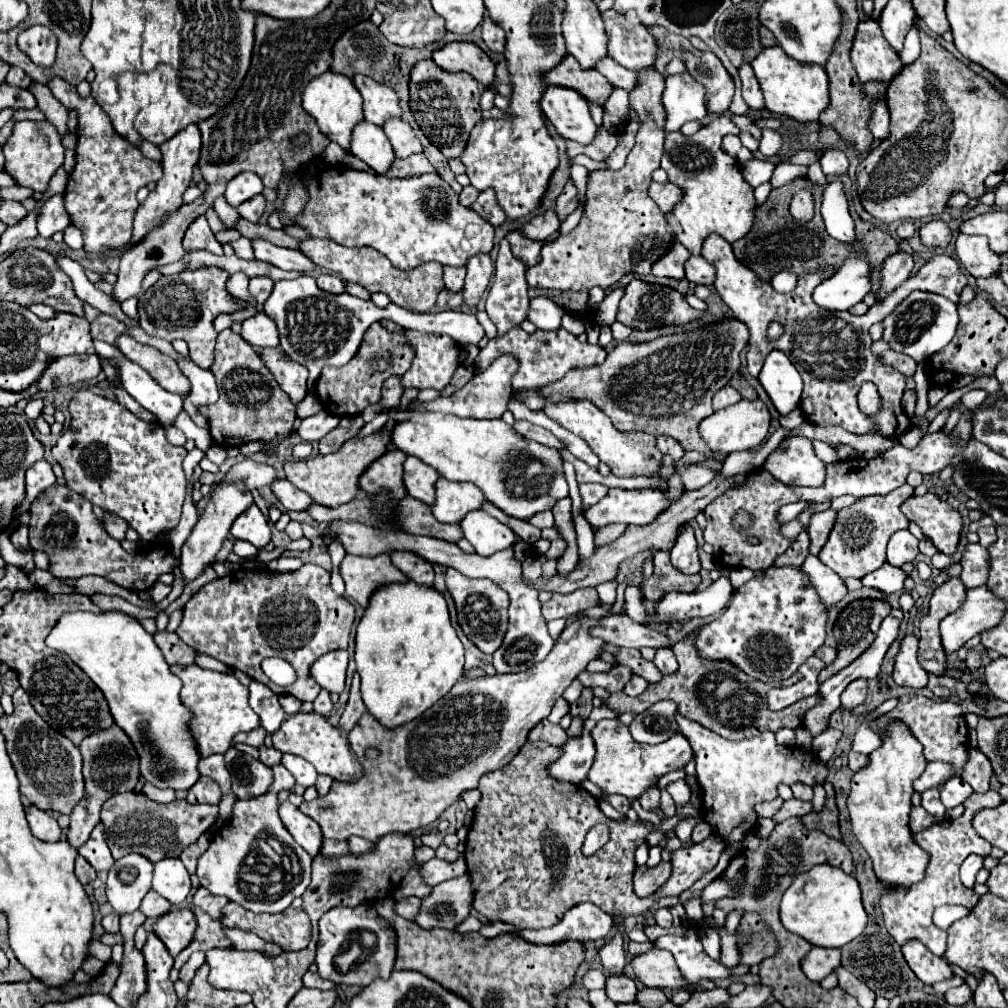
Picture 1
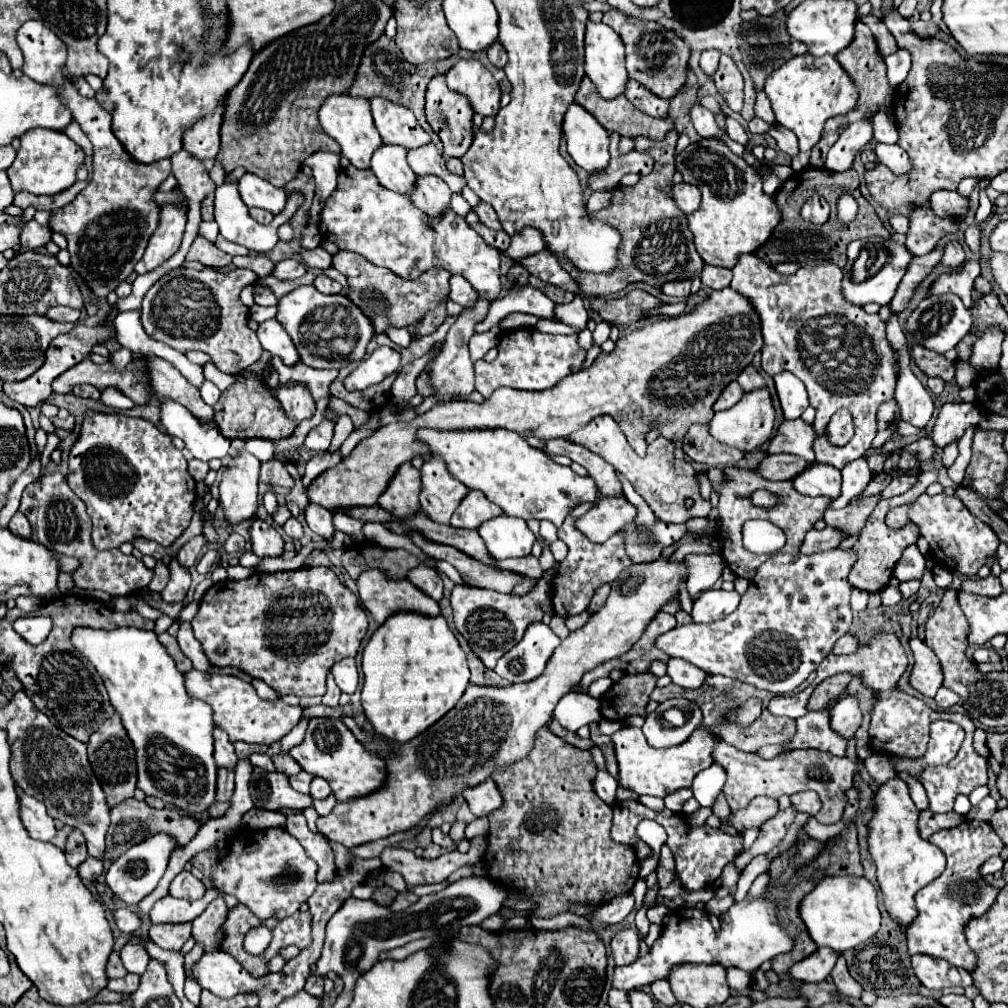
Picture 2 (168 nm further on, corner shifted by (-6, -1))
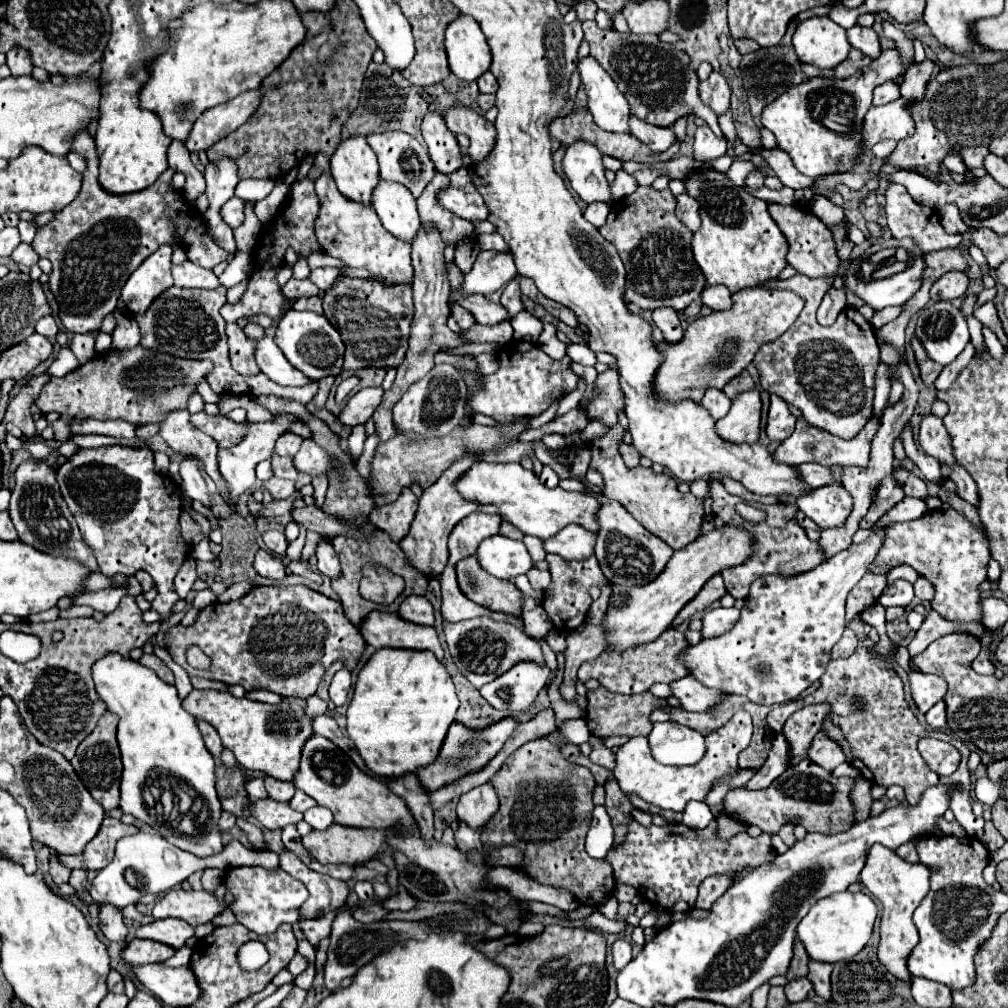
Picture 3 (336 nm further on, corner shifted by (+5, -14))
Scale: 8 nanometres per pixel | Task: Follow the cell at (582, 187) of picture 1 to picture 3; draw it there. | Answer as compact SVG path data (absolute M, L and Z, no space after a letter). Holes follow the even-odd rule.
M572 144L564 156L564 172L570 180L570 186L586 202L604 202L612 204L610 184L604 176L602 154L592 148L592 144Z

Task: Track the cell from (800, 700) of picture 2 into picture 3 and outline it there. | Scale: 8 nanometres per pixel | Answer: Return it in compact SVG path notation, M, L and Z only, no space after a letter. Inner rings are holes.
M858 646L850 658L828 662L826 674L820 678L820 688L814 694L774 708L766 718L768 726L780 734L784 722L796 710L808 706L808 704L824 704L824 702L834 712L834 724L840 726L844 738L848 740L852 756L856 760L860 760L872 772L874 784L882 784L886 788L892 784L902 786L906 800L910 804L916 804L916 800L920 800L922 792L926 788L930 788L932 784L962 784L964 792L954 794L954 800L949 809L954 812L955 819L966 828L968 836L976 836L976 840L980 840L980 836L984 834L984 818L976 818L972 814L972 806L970 806L970 772L967 767L970 752L960 740L954 740L952 736L938 732L938 730L926 730L918 722L918 718L912 714L908 702L904 700L902 680L898 678L896 672L888 670L882 660L874 658L868 652L868 648ZM924 736L950 742L962 754L962 762L956 772L950 776L941 777L936 772L932 772L930 768L926 768L926 762L922 760L922 756L916 748L918 740Z

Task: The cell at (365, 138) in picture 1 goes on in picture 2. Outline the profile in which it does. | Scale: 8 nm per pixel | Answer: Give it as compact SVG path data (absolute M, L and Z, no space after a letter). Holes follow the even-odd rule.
M383 143L381 147L377 147L371 157L371 171L377 175L383 187L405 195L409 195L415 183L415 173L407 165L405 149L401 145Z

